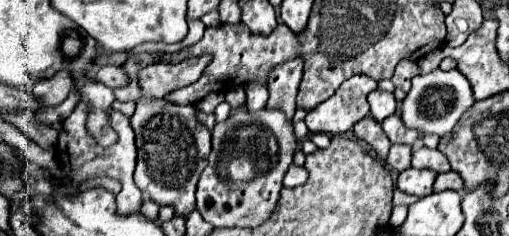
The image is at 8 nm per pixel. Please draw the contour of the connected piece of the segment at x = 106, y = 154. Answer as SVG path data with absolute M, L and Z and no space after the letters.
M85 101L77 103L77 107L73 109L73 113L63 121L63 133L59 131L59 141L57 141L57 147L55 147L55 157L57 161L63 165L65 169L65 175L71 179L69 185L65 185L65 191L67 193L77 193L77 185L89 177L95 177L95 175L109 175L117 181L121 181L123 189L121 193L117 195L117 209L125 215L125 213L133 213L133 211L139 211L141 207L141 191L139 187L133 183L133 169L135 169L135 157L137 157L137 147L135 147L135 135L133 135L133 129L131 129L131 123L129 123L129 117L125 117L123 113L111 109L109 111L109 125L115 129L117 133L117 143L111 145L111 147L101 147L93 135L89 135L89 129L87 129L87 109L89 105Z

